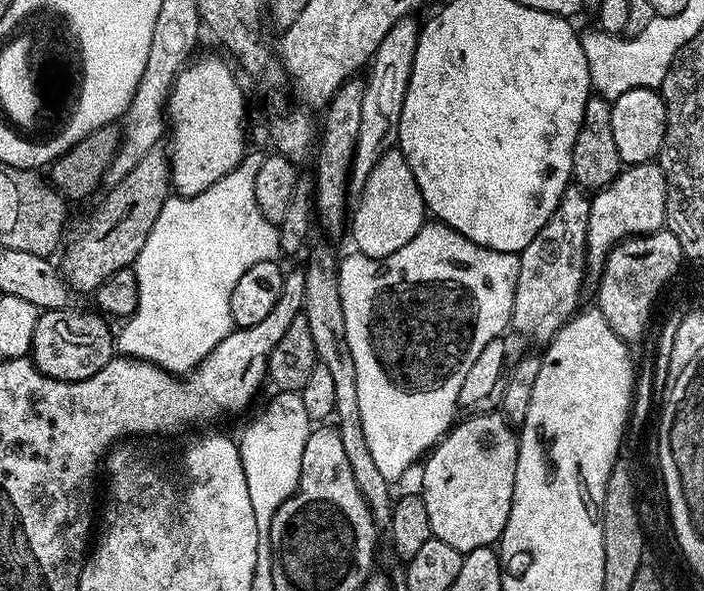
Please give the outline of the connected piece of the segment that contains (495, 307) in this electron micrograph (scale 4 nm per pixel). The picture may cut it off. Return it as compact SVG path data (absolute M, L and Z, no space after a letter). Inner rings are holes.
M439 222L425 223L420 227L415 238L406 242L406 246L402 246L402 250L383 256L380 260L375 260L372 256L351 255L339 261L339 281L342 311L345 315L345 340L349 344L349 352L353 355L354 368L357 370L358 405L361 411L362 430L365 432L366 446L370 448L375 465L388 481L396 482L403 477L411 464L417 463L453 427L452 419L455 418L456 412L458 413L459 390L462 388L466 374L469 373L470 366L477 361L478 354L486 349L486 344L505 334L506 329L511 325L520 257L515 252L495 252L492 248L484 248L473 240L459 236L448 225Z

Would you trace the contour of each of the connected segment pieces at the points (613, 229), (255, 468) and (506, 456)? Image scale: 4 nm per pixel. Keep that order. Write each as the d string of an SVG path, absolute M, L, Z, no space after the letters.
M659 163L633 164L620 170L597 196L591 197L592 209L588 219L588 242L586 260L589 265L603 265L610 246L625 237L651 234L666 224L665 204L668 187Z
M277 391L275 395L265 406L264 414L245 430L240 446L238 442L238 455L246 474L246 486L250 490L250 506L262 538L268 536L280 507L286 500L292 499L299 489L300 463L310 439L310 421L300 392Z
M488 414L477 415L477 420L465 422L464 432L449 431L427 453L423 461L422 499L426 506L426 514L430 518L432 535L435 539L446 542L446 546L454 546L454 550L461 554L495 545L504 533L504 527L508 525L508 515L512 509L518 438L510 429L503 428L500 424L492 424L490 417L492 416Z

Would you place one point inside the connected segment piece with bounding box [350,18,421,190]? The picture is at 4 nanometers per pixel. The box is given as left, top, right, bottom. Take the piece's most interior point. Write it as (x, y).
(385, 90)

